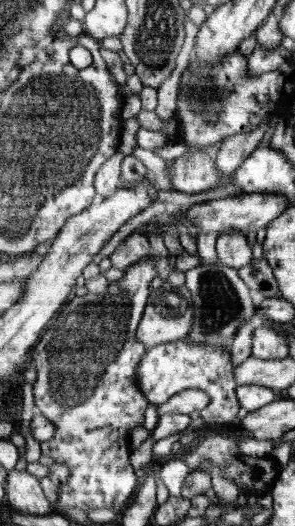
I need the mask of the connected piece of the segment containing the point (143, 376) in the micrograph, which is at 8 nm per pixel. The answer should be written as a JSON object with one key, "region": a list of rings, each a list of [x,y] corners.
{"region":[[[186,340],[161,344],[147,348],[139,369],[136,370],[136,382],[141,392],[153,405],[164,405],[169,398],[189,389],[207,392],[208,406],[201,411],[201,418],[207,426],[232,424],[241,410],[240,399],[236,397],[239,384],[236,383],[234,366],[230,350],[223,351],[203,344],[188,344]]]}

